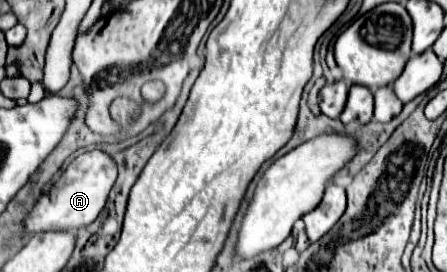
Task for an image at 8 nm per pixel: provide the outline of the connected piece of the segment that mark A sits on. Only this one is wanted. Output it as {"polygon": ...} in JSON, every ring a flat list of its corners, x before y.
{"polygon":[[91,151,79,155,75,161,67,165,57,183,53,183,53,187,47,193,43,193,39,201,33,205,31,215,25,217,25,235,45,233,45,231,75,233,81,227,91,225,105,207,105,201,109,197,115,179,117,179,117,165,107,153]]}

